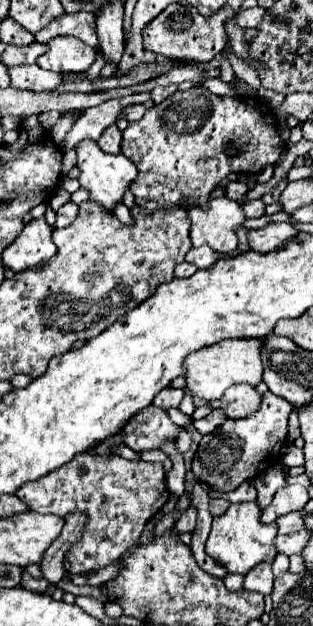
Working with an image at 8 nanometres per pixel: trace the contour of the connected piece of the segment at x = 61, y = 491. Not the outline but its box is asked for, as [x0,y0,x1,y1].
[17,453,169,575]

